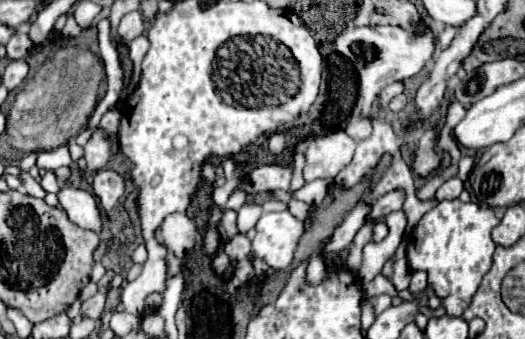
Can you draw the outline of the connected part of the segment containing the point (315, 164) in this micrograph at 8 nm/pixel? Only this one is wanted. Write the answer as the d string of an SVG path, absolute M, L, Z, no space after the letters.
M342 130L326 136L326 138L316 138L308 144L306 150L306 166L304 166L304 180L312 182L316 178L336 178L336 174L346 168L354 156L356 150L356 142Z

